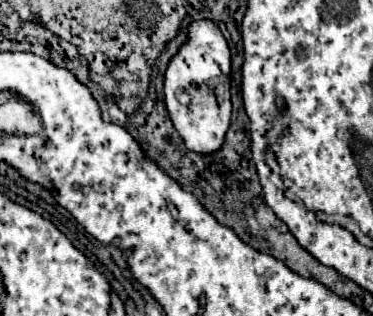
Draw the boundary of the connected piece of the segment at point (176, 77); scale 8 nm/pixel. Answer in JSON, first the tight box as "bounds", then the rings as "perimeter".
{"bounds":[165,19,231,153],"perimeter":[[[211,19],[191,21],[185,43],[171,57],[165,71],[165,105],[185,145],[197,153],[213,153],[225,139],[231,121],[231,57],[229,45]]]}

